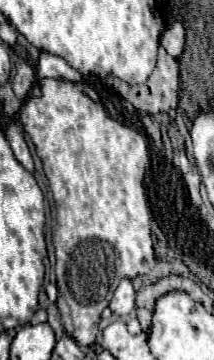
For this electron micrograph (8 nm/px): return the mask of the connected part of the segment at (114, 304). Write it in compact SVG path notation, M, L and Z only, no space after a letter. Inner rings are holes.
M123 278L119 282L109 308L117 316L127 316L131 310L135 310L135 290L133 290L133 284L131 284L131 278Z

